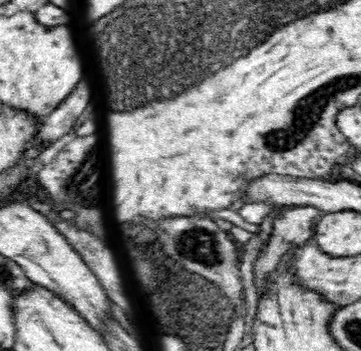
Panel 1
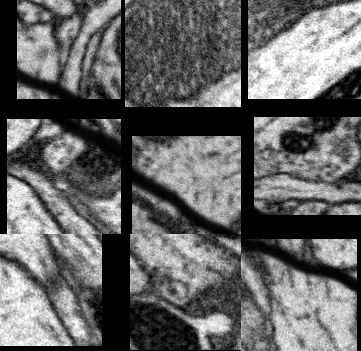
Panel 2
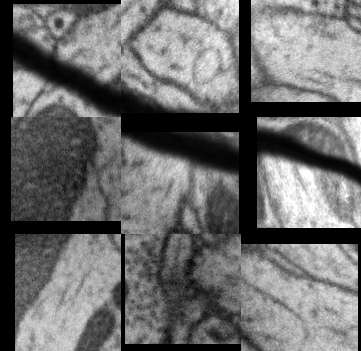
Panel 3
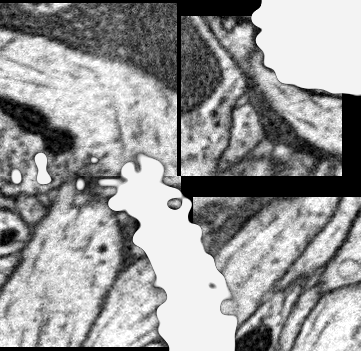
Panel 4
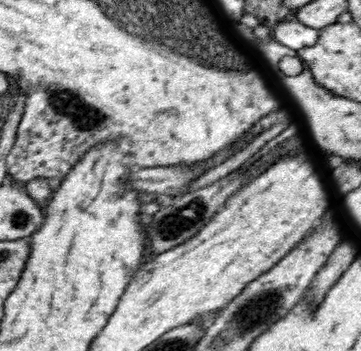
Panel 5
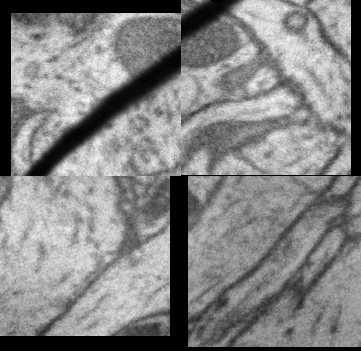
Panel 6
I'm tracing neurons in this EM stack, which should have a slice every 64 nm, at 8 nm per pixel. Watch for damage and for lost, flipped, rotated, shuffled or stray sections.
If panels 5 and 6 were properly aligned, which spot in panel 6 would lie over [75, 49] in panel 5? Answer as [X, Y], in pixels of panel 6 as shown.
[81, 91]

